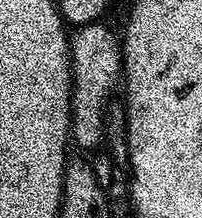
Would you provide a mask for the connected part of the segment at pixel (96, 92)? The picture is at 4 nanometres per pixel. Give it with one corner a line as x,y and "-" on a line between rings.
98,20
78,26
69,40
69,58
73,62
73,124
71,138
83,149
93,152
104,139
103,112
110,105
113,89
118,89
123,78
123,46
117,38

